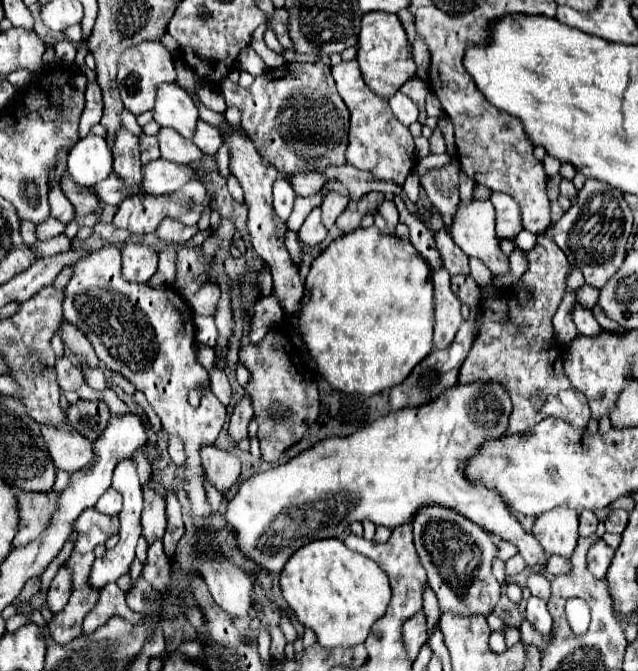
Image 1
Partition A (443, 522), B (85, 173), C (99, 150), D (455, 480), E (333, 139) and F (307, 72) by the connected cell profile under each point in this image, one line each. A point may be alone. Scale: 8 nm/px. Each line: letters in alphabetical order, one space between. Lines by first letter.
A
B C
D
E F

